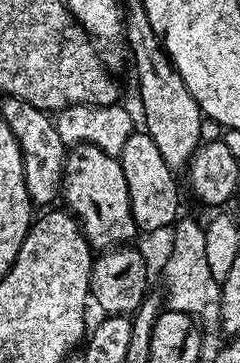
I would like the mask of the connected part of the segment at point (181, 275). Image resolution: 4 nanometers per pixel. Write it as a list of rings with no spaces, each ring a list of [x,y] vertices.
[[[182,217],[174,225],[174,251],[161,275],[167,290],[165,302],[170,311],[187,313],[209,333],[220,327],[221,288],[220,281],[214,279],[206,266],[206,236],[204,227],[195,221]]]

